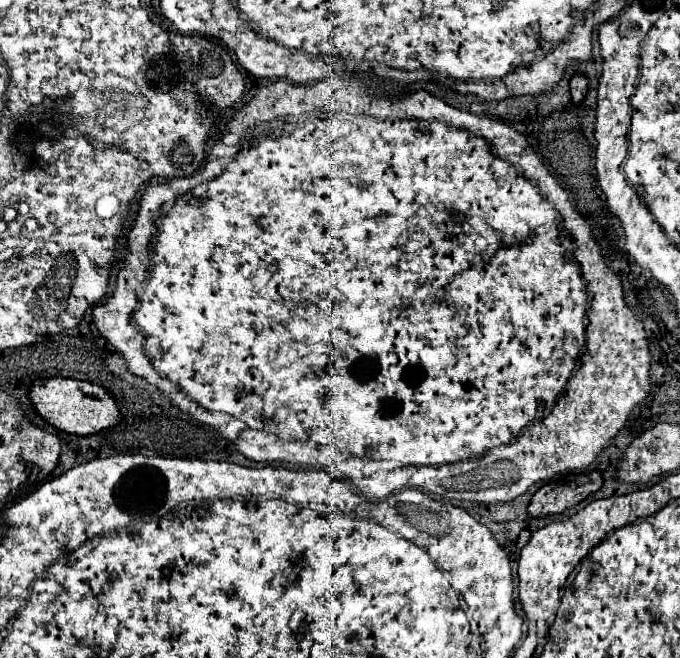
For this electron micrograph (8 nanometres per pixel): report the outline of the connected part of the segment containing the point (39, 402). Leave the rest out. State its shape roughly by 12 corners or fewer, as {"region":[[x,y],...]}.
{"region":[[42,379],[36,411],[56,429],[94,435],[122,423],[110,391]]}

